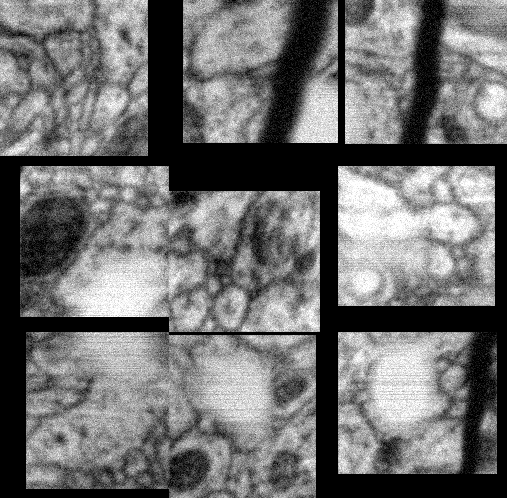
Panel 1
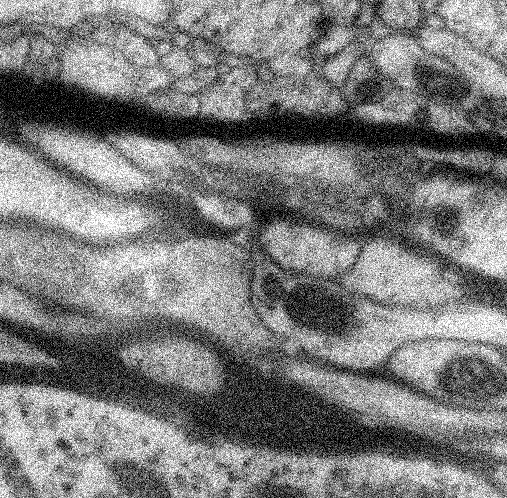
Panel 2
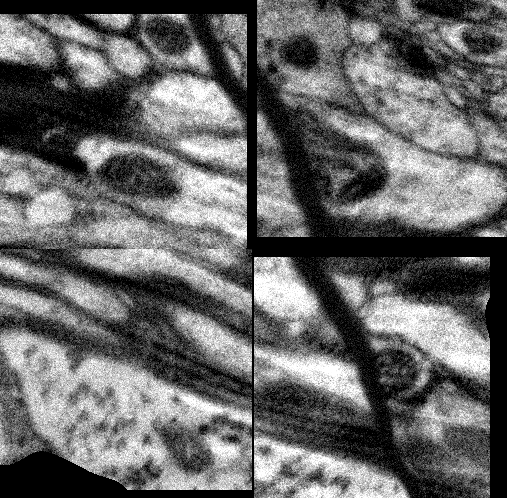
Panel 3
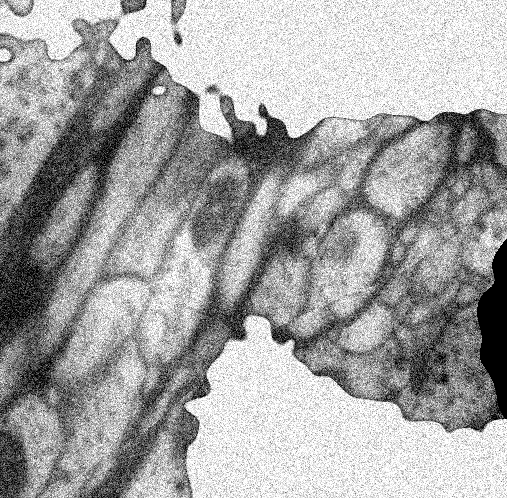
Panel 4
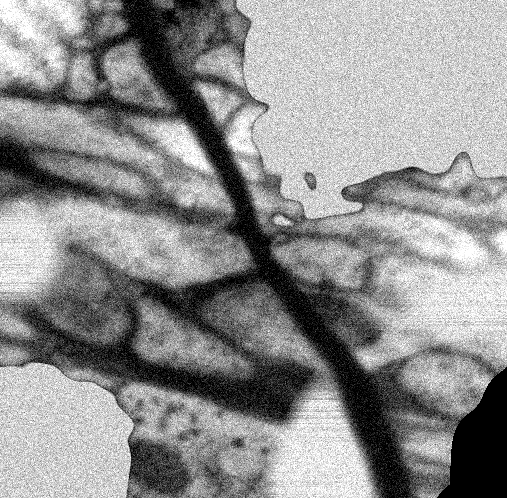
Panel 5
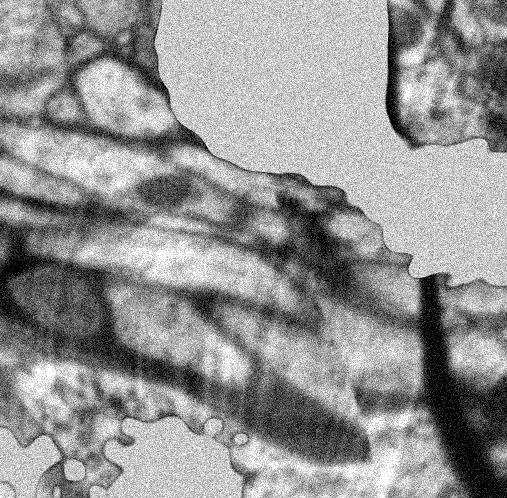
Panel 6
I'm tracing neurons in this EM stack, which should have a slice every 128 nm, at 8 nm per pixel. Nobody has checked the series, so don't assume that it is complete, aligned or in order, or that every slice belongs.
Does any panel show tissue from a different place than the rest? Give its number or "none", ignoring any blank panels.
1

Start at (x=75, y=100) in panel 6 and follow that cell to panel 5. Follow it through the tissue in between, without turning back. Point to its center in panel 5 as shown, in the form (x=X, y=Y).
(x=85, y=75)

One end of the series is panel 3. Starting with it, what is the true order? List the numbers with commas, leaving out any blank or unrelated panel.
3, 4, 2, 5, 6

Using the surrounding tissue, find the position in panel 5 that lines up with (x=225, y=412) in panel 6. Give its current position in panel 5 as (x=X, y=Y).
(x=226, y=396)

